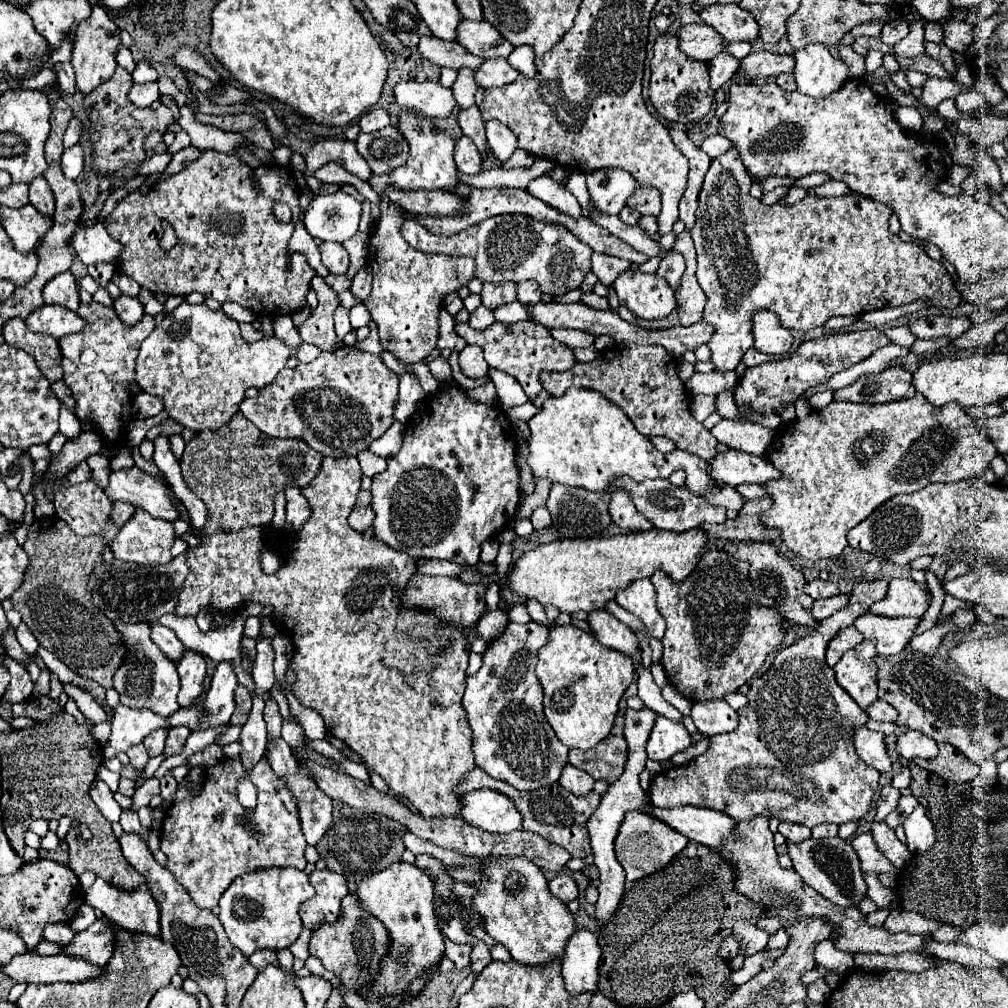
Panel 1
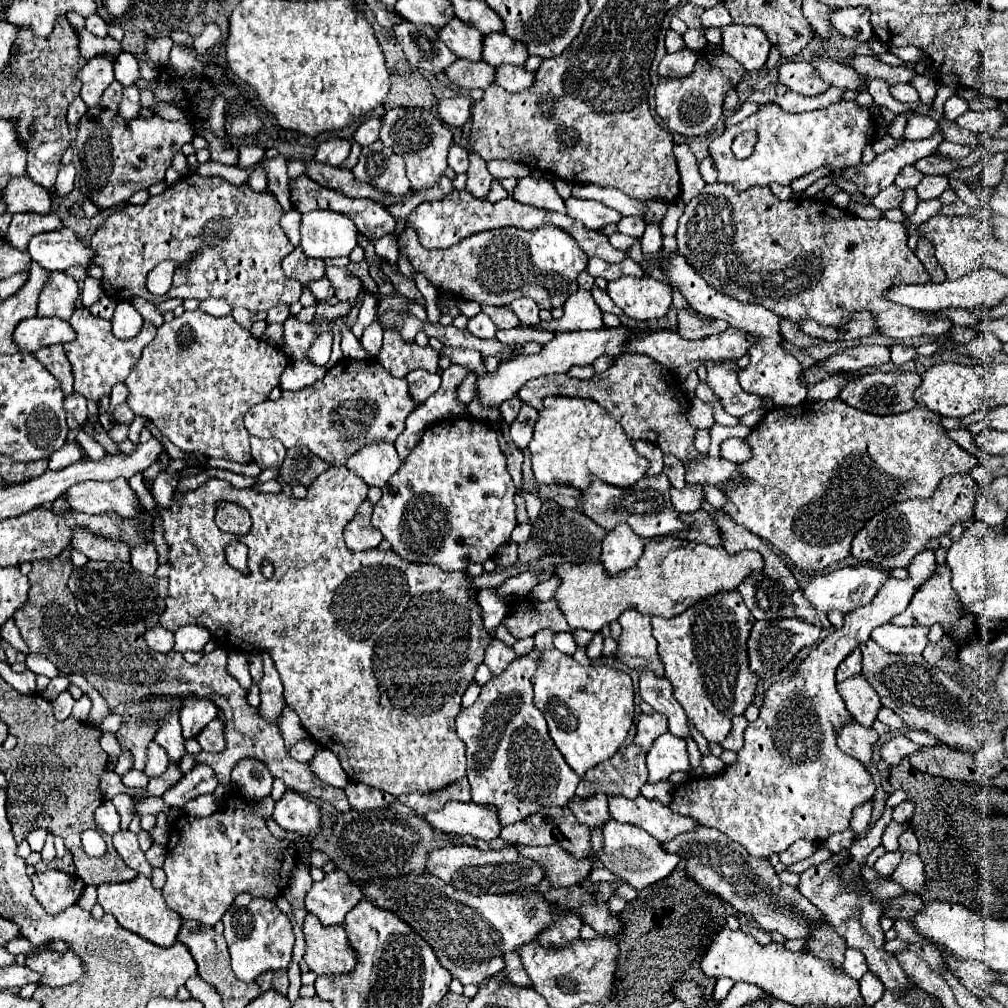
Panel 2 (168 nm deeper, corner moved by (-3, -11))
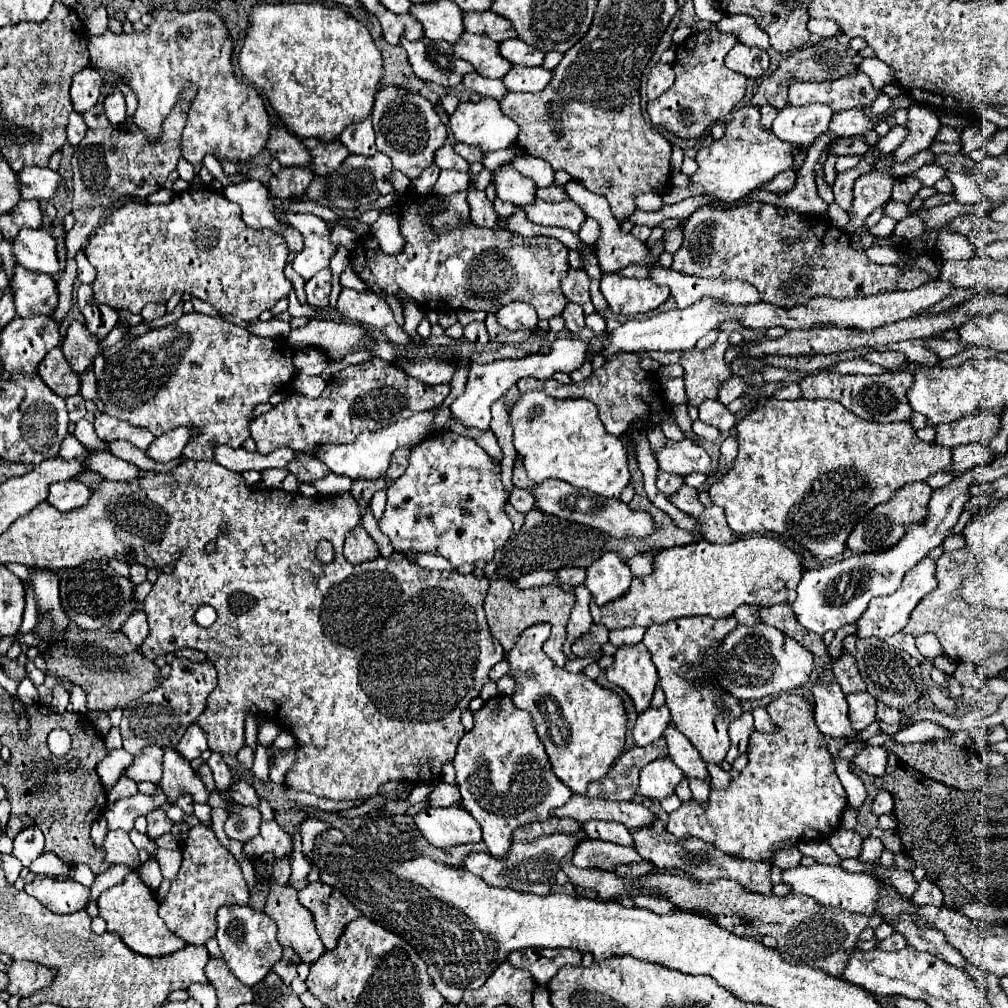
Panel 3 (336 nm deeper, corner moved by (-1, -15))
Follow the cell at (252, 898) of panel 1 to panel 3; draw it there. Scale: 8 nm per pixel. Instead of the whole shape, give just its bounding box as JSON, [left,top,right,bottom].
[216,904,282,986]

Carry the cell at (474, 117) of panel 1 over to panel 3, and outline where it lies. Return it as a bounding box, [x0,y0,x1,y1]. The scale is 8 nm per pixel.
[468,182,498,228]

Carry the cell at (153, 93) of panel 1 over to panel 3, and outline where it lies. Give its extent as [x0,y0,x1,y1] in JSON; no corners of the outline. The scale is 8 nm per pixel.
[104,88,126,124]

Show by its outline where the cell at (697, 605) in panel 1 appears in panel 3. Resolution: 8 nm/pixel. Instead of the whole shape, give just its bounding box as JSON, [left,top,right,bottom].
[644,616,744,762]

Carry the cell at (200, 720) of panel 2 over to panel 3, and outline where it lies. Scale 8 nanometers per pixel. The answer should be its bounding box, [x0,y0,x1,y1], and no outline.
[176,722,208,760]

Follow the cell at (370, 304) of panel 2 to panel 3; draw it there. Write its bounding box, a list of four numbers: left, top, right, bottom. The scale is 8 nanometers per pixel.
[340,266,366,292]

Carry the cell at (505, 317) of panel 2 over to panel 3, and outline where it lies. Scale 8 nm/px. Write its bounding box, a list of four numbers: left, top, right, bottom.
[486,314,530,344]

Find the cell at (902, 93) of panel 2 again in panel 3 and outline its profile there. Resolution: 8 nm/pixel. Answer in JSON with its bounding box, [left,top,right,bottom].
[872,92,892,114]

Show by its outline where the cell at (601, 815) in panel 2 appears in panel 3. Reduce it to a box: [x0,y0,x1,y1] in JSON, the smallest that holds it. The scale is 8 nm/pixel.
[582,820,632,844]

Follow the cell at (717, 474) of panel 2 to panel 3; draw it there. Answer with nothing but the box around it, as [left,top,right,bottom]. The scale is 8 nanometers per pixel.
[656,438,712,476]

